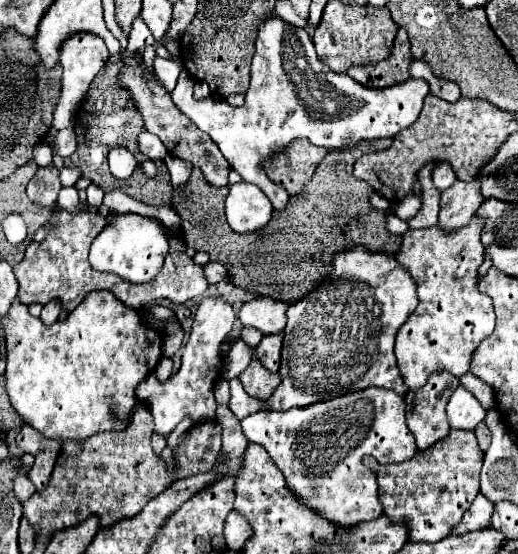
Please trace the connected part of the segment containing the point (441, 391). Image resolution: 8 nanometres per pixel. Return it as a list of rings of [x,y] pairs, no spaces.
[[[439,370],[435,374],[429,376],[427,384],[421,386],[421,390],[409,390],[405,394],[405,402],[407,402],[407,426],[411,430],[411,434],[415,436],[415,444],[417,450],[427,450],[429,446],[433,446],[433,442],[443,440],[449,434],[449,422],[447,422],[447,414],[445,414],[445,406],[451,398],[451,394],[455,392],[455,388],[459,386],[459,378],[451,376],[445,370]]]

